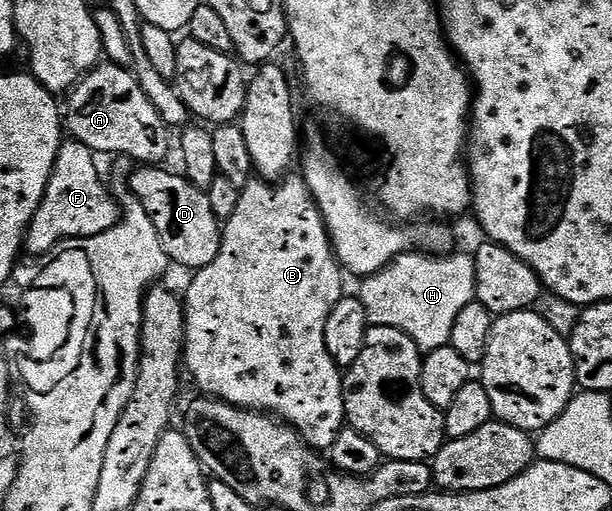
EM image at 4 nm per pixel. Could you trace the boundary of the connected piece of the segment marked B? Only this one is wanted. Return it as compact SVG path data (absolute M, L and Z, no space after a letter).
M286 176L280 182L266 182L264 180L251 180L246 186L240 187L238 204L235 214L223 222L221 231L221 247L219 256L207 264L207 268L196 271L189 282L189 291L183 294L185 307L185 353L183 366L191 377L197 381L202 395L218 398L232 406L244 410L259 410L274 415L295 427L301 433L301 439L318 452L327 452L341 435L345 420L345 387L343 374L339 367L333 363L327 352L327 344L323 340L323 328L327 328L327 316L331 316L331 308L343 297L341 290L341 274L343 267L333 253L333 243L329 241L329 229L325 227L323 216L319 212L317 202L309 191L304 177Z

